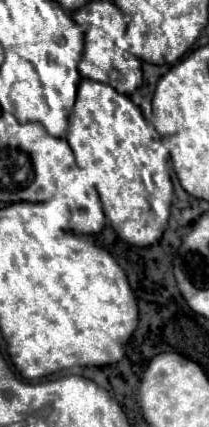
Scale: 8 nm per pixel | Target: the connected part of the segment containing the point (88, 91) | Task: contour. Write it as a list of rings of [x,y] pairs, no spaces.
[[[83,79],[69,113],[67,143],[75,153],[77,165],[95,185],[105,217],[115,233],[125,243],[137,247],[157,243],[169,221],[173,185],[167,171],[167,155],[157,153],[159,145],[141,109],[111,85]]]

